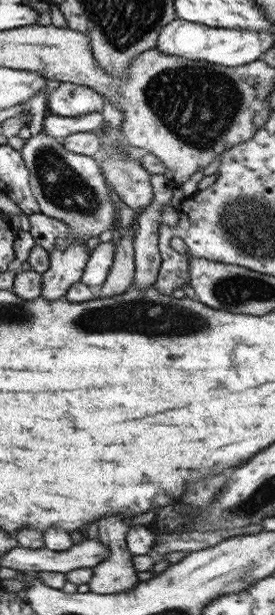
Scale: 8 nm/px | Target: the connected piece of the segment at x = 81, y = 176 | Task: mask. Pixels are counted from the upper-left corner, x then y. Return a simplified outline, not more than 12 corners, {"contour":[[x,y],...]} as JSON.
{"contour":[[44,130],[20,153],[40,213],[82,243],[115,231],[97,158]]}

